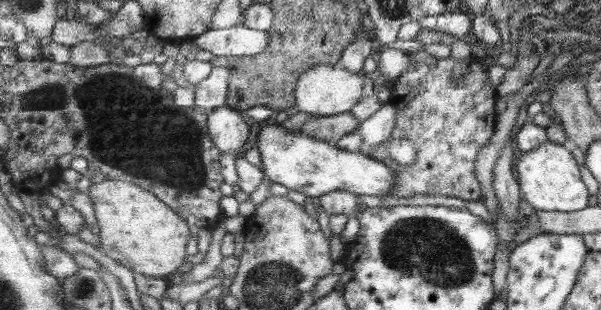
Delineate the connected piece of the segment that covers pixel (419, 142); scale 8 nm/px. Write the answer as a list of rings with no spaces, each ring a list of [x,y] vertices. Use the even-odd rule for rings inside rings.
[[[422,50],[411,54],[411,62],[413,63],[408,68],[408,71],[397,81],[394,87],[394,92],[384,95],[389,103],[394,104],[399,109],[399,118],[397,119],[397,130],[393,132],[394,143],[402,143],[402,139],[412,141],[416,151],[415,161],[409,166],[402,167],[398,163],[398,159],[390,159],[390,141],[386,141],[377,145],[372,151],[371,156],[374,159],[381,160],[382,163],[391,165],[393,171],[396,172],[397,186],[393,187],[393,190],[389,193],[394,197],[412,197],[412,195],[444,195],[444,197],[457,197],[465,201],[481,201],[483,199],[482,186],[476,173],[476,158],[478,152],[483,147],[488,145],[490,138],[495,134],[496,129],[496,101],[498,101],[499,93],[497,88],[493,86],[490,81],[490,74],[487,67],[482,64],[481,59],[476,56],[468,56],[465,60],[456,60],[450,55],[447,58],[433,57],[430,53]]]

